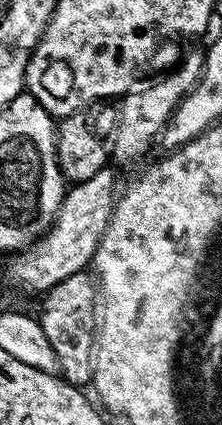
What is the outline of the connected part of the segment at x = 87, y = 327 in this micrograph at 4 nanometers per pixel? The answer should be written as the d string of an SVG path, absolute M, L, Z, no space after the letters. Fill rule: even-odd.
M87 270L74 273L43 292L42 299L44 304L38 318L42 333L46 333L54 349L54 357L58 357L59 372L70 385L87 388L92 381L92 356L98 330L98 287L93 276Z

